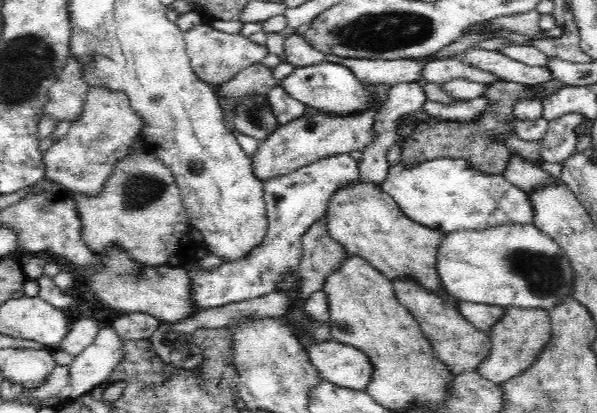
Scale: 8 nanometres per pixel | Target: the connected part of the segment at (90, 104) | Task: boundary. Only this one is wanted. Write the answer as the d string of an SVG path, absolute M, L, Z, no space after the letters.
M92 89L87 92L87 101L81 117L73 122L67 134L46 152L43 152L44 176L54 183L63 184L73 193L96 196L103 193L102 189L114 172L116 163L132 151L135 139L140 135L140 122L142 119L128 106L128 96L106 89Z

